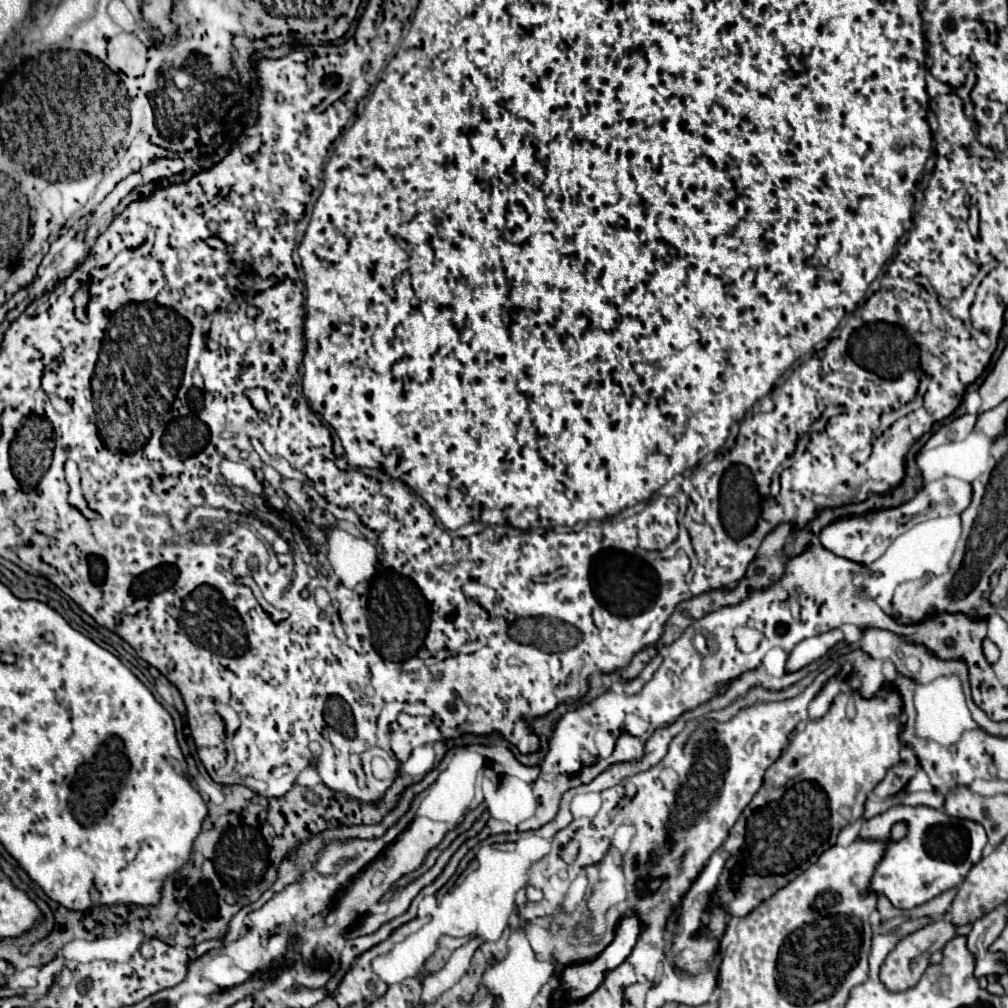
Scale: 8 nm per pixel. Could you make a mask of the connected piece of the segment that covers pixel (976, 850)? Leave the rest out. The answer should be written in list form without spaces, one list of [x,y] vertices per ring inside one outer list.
[[[893,806],[881,816],[863,822],[859,836],[889,840],[891,826],[899,820],[907,822],[909,832],[903,840],[887,844],[885,858],[879,862],[871,880],[871,890],[883,892],[897,908],[915,908],[939,896],[941,892],[959,886],[965,880],[969,868],[981,860],[981,852],[987,844],[985,828],[979,822],[967,818],[953,818],[945,814],[945,810],[935,810],[929,806]]]

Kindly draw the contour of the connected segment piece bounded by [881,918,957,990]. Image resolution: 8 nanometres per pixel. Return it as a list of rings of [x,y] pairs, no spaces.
[[[943,918],[943,920],[937,920],[921,930],[917,930],[915,934],[903,938],[897,948],[893,952],[889,952],[889,956],[885,958],[883,966],[881,966],[881,980],[885,982],[885,986],[889,990],[905,990],[905,988],[911,988],[919,982],[919,978],[923,976],[927,964],[929,964],[929,956],[937,950],[941,950],[953,936],[955,936],[955,926],[953,922],[949,922],[949,918]]]

